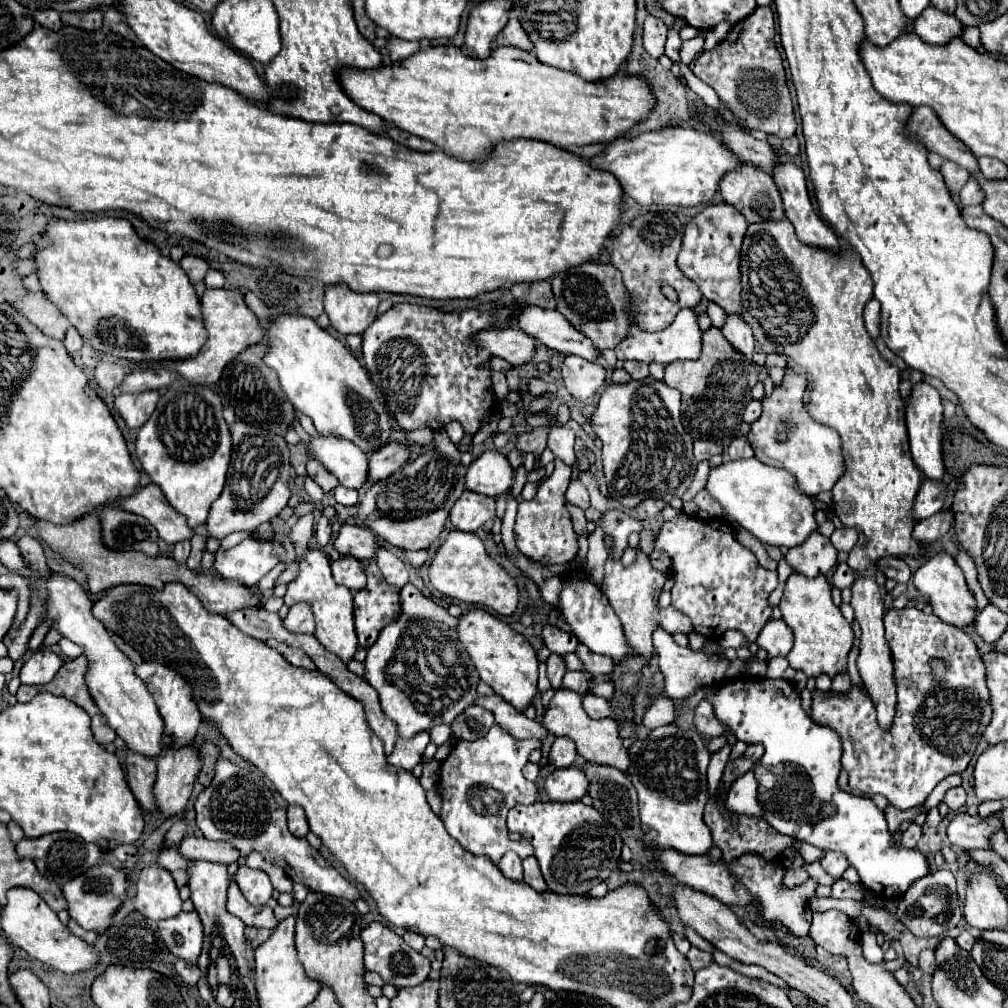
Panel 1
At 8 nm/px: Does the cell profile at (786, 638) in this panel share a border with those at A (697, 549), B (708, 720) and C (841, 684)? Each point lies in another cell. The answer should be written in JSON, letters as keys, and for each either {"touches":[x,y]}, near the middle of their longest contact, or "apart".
{"A":{"touches":[761,628]},"B":"apart","C":"apart"}

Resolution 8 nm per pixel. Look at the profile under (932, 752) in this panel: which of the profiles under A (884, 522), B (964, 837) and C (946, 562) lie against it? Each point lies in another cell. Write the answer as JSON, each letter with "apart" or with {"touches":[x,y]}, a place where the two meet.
{"A":{"touches":[892,679]},"B":"apart","C":{"touches":[947,622]}}

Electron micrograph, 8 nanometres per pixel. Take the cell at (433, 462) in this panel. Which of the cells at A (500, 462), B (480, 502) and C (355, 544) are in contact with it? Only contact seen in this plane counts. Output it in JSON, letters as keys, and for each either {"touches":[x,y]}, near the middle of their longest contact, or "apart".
{"A":{"touches":[464,478]},"B":{"touches":[454,502]},"C":{"touches":[364,526]}}

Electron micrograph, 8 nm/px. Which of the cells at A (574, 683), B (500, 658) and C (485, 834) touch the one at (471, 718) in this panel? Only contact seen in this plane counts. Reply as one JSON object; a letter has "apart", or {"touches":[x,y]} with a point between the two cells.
{"A":"apart","B":"apart","C":{"touches":[476,738]}}

